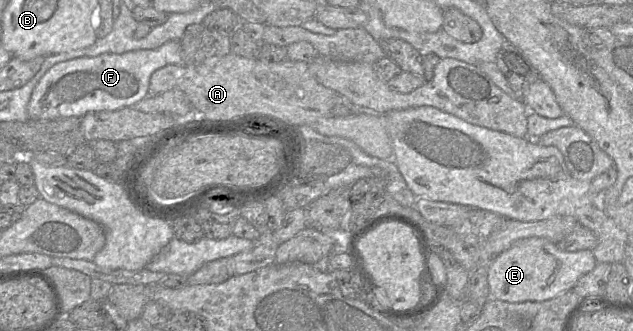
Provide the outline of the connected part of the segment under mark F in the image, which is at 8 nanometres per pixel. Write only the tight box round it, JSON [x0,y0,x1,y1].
[27,40,182,120]

